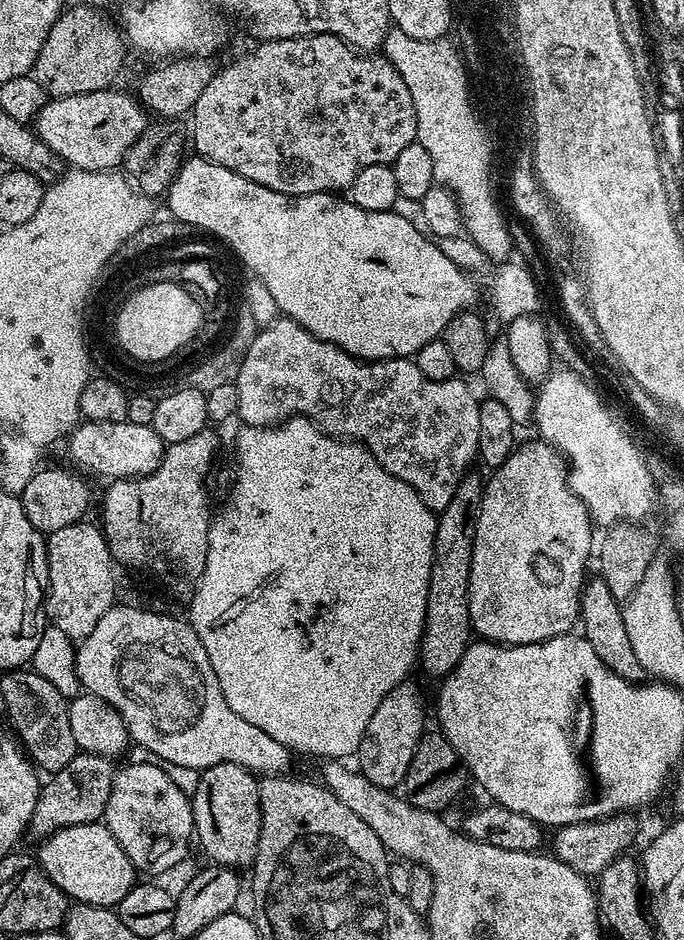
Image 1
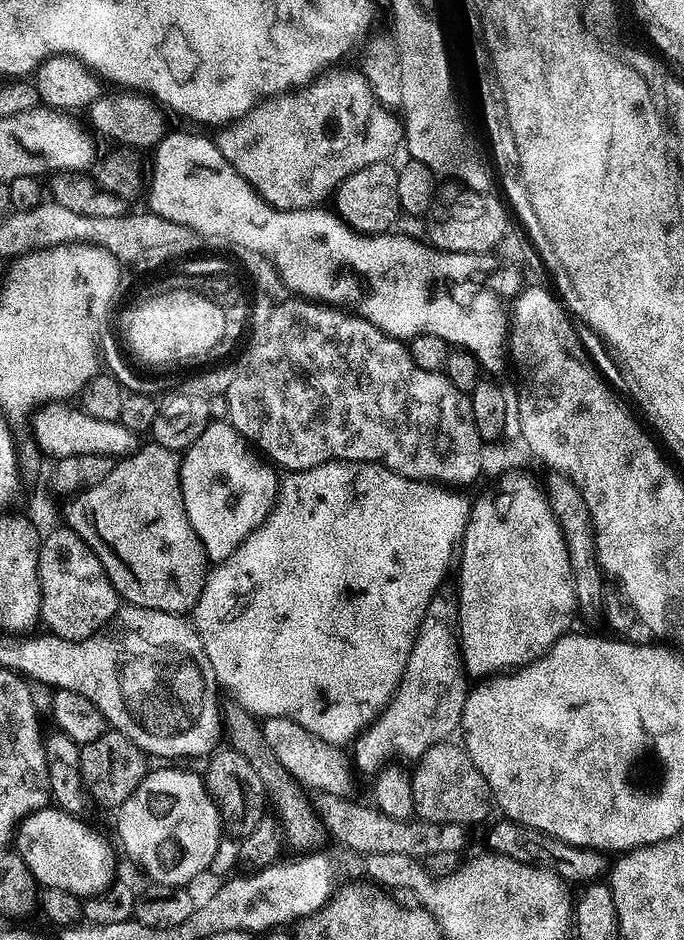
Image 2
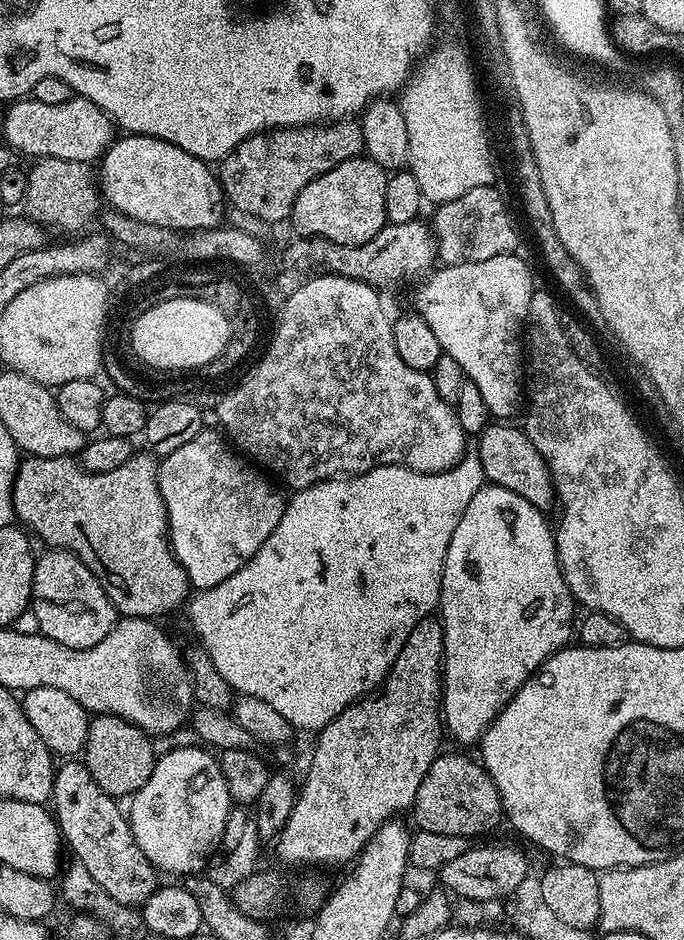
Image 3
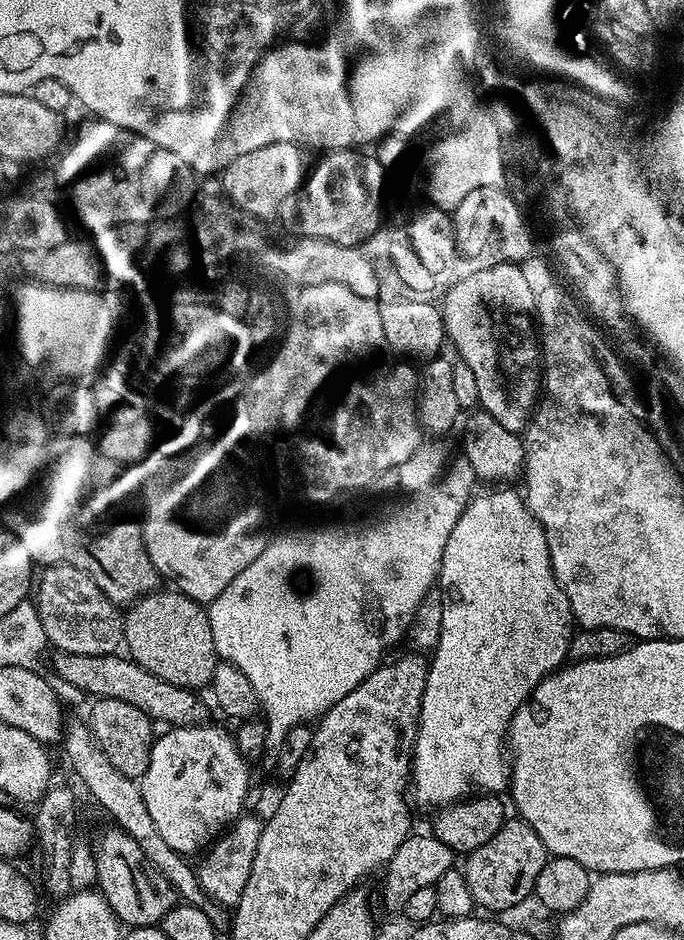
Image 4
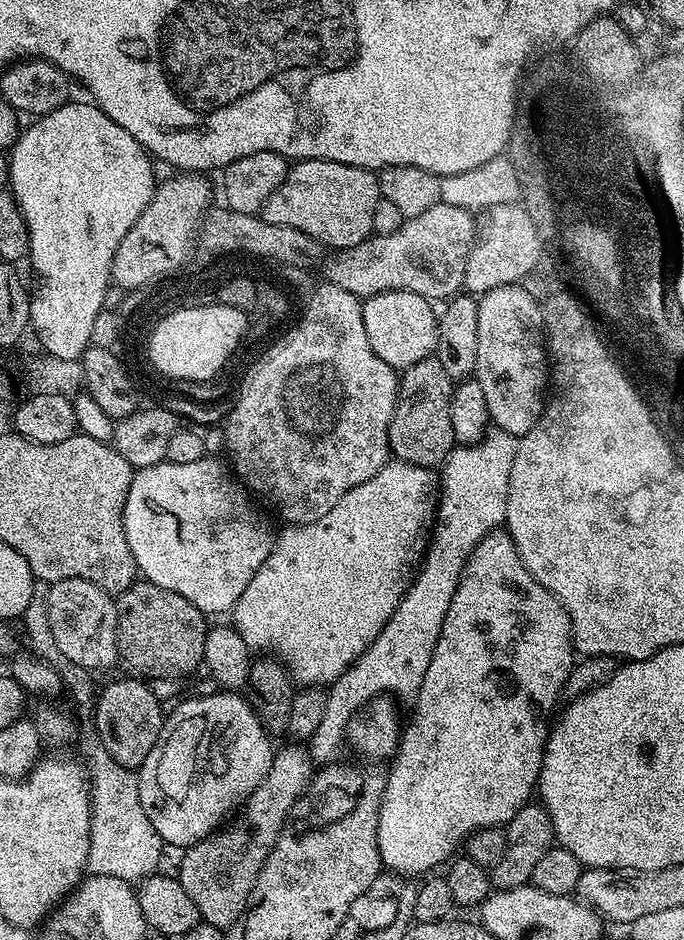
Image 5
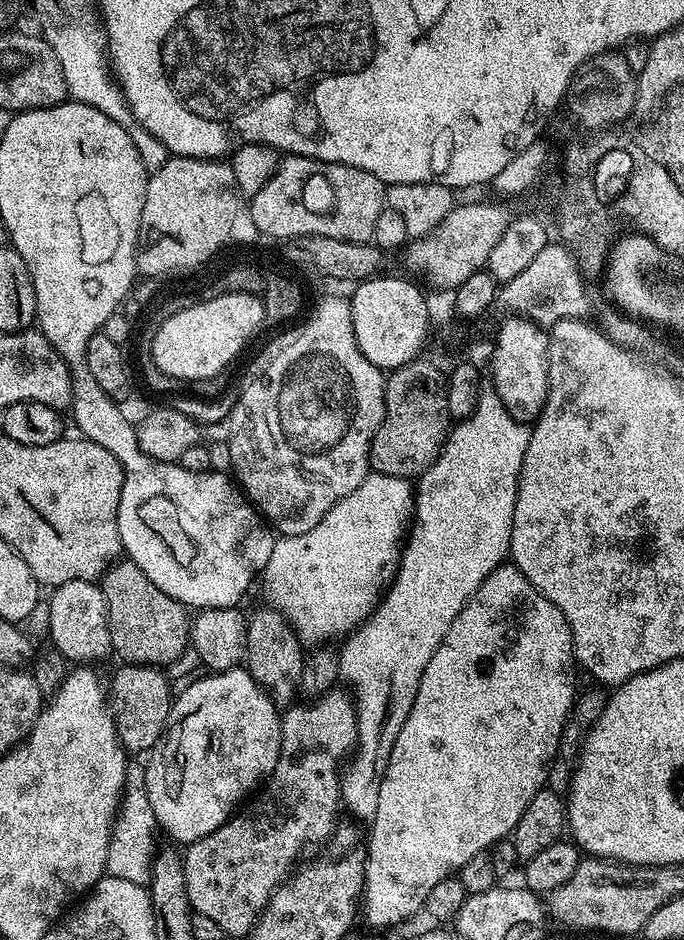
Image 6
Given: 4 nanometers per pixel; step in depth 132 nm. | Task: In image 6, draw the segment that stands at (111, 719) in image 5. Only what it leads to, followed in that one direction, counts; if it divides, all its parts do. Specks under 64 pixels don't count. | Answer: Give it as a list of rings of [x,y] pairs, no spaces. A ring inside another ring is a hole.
[[[124,664],[117,670],[112,684],[110,680],[110,688],[115,700],[116,727],[119,730],[120,742],[129,753],[151,753],[160,743],[164,729],[168,727],[168,715],[172,712],[174,691],[172,692],[172,684],[164,672],[167,671],[160,666]]]

